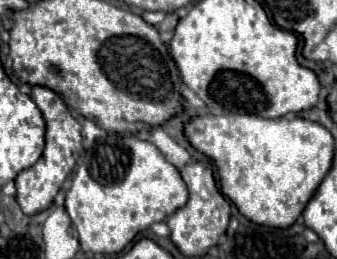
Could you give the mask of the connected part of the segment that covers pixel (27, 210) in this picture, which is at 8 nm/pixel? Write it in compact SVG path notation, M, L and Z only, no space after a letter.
M34 86L30 96L44 116L46 123L45 147L40 160L34 166L30 166L18 174L16 200L18 200L24 214L38 214L38 212L52 206L54 196L58 194L62 182L68 178L68 174L72 172L72 168L78 160L78 154L82 150L82 124L70 114L68 106L64 104L64 100L56 92L52 92L44 86Z

